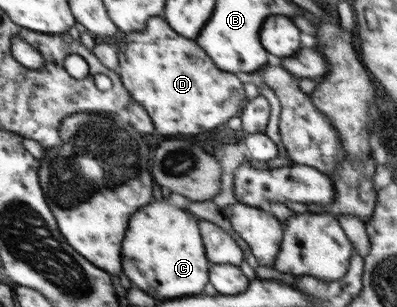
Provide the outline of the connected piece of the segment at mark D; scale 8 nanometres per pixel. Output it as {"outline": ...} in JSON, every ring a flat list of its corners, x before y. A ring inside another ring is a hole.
{"outline":[[156,16,150,19,147,28,141,32,125,34,125,39,117,44,121,58,118,74,122,76,123,84,127,84,131,96,147,108,157,130,163,136,199,134,205,130,213,130,235,116,240,117,246,104,244,77,219,70,215,62,209,58,207,51,195,42,196,39,188,39,182,34,177,34,169,24,165,17]]}

